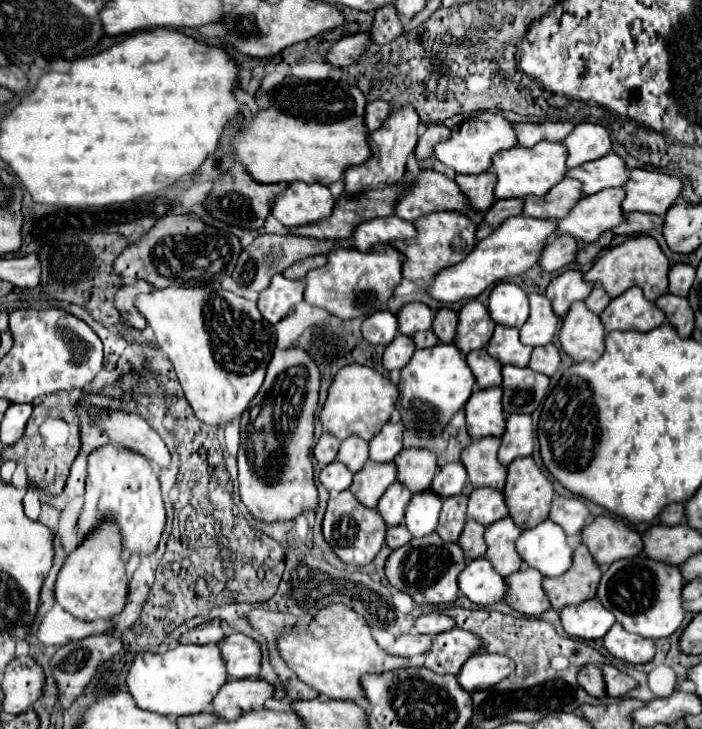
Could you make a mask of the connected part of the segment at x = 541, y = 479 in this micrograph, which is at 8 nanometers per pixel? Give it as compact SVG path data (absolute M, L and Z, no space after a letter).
M520 457L508 465L508 479L504 487L504 497L508 501L508 511L520 529L532 529L540 525L550 515L550 505L554 499L554 487L550 479L540 471L532 457Z

